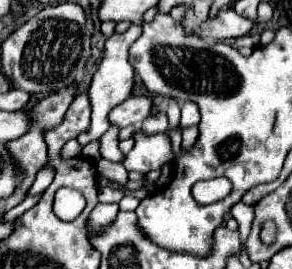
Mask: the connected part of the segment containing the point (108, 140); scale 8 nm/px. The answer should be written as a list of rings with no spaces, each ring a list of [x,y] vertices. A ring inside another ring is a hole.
[[[111,127],[111,129],[99,139],[99,151],[101,151],[101,157],[119,163],[119,161],[123,159],[123,153],[119,151],[117,143],[119,143],[119,129],[117,129],[117,127]]]

